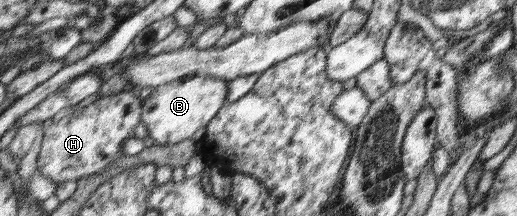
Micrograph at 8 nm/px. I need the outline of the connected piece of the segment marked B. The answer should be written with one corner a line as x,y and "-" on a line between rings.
207,75
187,77
157,88
144,102
143,108
142,120
148,128
149,137
159,145
179,144
193,138
195,132
211,124
223,106
229,103
227,98
231,91
232,80

